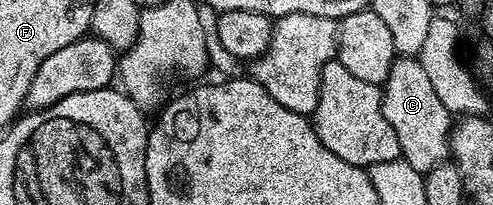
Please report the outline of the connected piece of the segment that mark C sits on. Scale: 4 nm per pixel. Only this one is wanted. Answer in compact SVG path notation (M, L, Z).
M395 56L381 91L384 119L392 123L392 131L396 131L396 139L400 139L401 158L423 175L443 164L451 156L452 114L448 107L444 107L444 103L440 103L417 56Z

